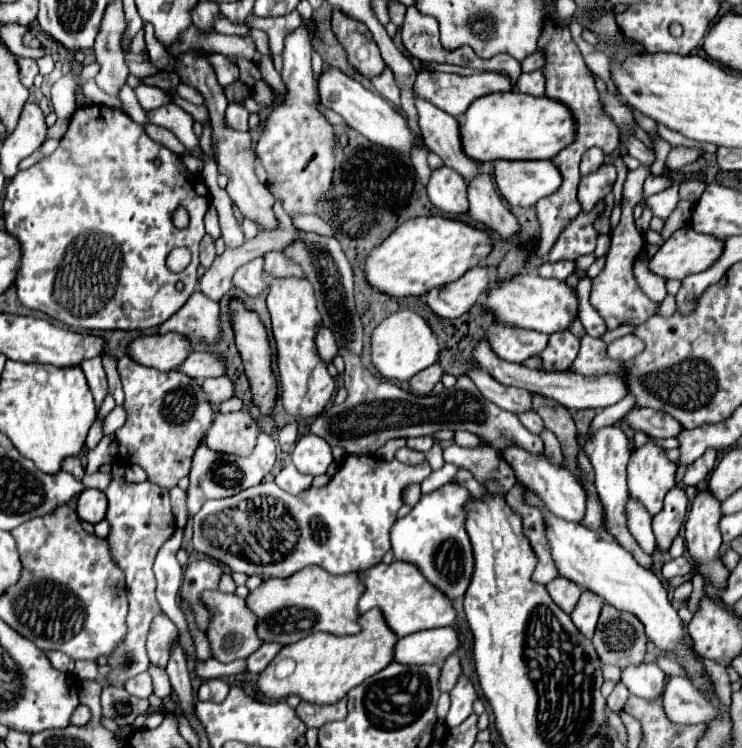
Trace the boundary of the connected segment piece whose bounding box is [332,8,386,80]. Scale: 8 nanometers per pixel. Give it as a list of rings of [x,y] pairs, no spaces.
[[[334,8],[332,12],[332,32],[336,34],[338,42],[344,46],[348,54],[348,62],[354,70],[358,70],[368,80],[382,74],[386,68],[376,42],[372,40],[370,30],[366,24],[344,16],[340,10]]]

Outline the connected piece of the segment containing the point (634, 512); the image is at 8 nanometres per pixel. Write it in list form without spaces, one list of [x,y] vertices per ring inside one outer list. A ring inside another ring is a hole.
[[[632,498],[628,500],[628,530],[632,534],[636,534],[636,542],[640,544],[640,548],[646,554],[654,552],[654,536],[652,536],[652,516],[644,510],[644,506],[640,506],[640,502],[634,502]]]

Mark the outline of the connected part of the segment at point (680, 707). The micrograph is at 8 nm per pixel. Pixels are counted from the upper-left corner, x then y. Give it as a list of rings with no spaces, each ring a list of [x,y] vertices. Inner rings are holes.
[[[668,676],[662,702],[674,724],[702,724],[716,716],[714,706],[688,682],[688,678]]]

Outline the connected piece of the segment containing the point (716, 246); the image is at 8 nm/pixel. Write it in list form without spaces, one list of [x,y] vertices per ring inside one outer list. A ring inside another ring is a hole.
[[[692,228],[676,230],[650,260],[650,270],[662,278],[686,278],[708,270],[724,254],[724,238],[700,234]]]

